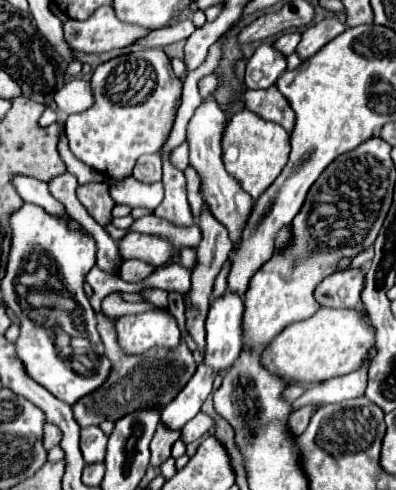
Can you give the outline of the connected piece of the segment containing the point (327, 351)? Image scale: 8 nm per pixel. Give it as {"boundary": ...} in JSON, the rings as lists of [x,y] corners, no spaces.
{"boundary":[[[322,307],[310,319],[288,325],[266,347],[262,361],[268,371],[290,377],[294,383],[320,383],[360,369],[376,343],[372,321],[360,309],[328,309]]]}

